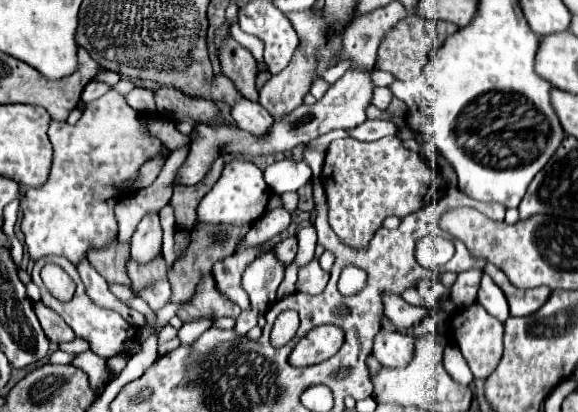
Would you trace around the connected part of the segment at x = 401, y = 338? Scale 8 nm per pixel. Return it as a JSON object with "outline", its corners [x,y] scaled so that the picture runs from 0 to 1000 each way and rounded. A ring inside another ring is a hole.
{"outline":[[[659,799],[656,813],[649,818],[645,867],[663,891],[673,891],[673,896],[704,891],[708,876],[715,871],[715,852],[718,852],[718,818],[711,813],[687,813],[680,803]]]}

